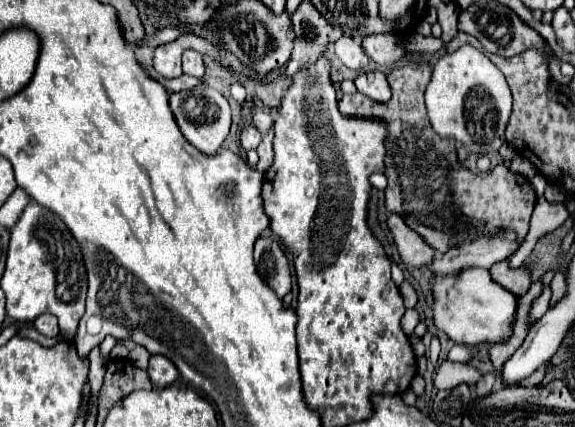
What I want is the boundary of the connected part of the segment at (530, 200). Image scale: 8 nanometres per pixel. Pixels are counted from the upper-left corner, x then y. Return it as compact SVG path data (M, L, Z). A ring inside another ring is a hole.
M410 63L390 73L390 103L376 103L360 93L342 95L338 101L342 115L370 111L372 117L380 117L388 123L386 209L398 213L406 225L418 231L438 253L444 253L454 245L472 243L476 237L502 231L512 231L516 243L522 245L536 203L530 181L522 175L510 173L506 165L496 165L490 173L474 175L458 163L454 141L442 139L436 133L430 135L432 127L428 127L424 107L424 89L430 83L430 75L432 67L428 63Z

